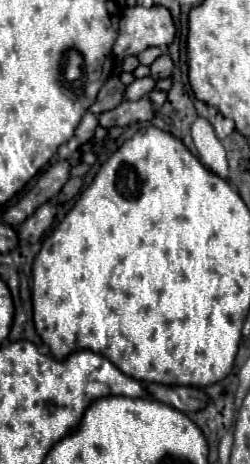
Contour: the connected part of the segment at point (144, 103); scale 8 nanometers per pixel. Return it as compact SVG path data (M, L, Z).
M148 96L130 102L124 100L120 106L116 106L110 112L100 114L100 126L104 128L114 128L114 126L130 126L134 122L148 122L154 118L154 108Z

